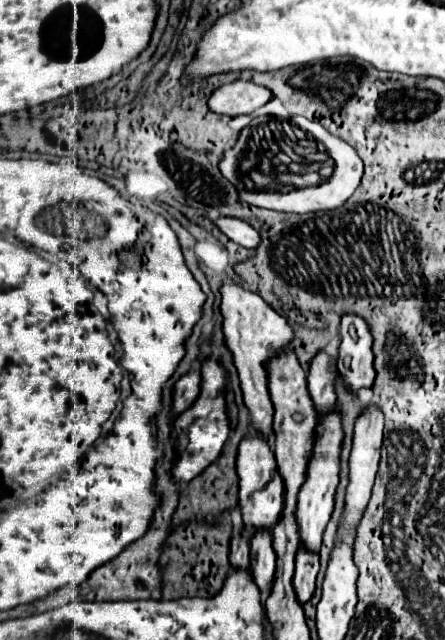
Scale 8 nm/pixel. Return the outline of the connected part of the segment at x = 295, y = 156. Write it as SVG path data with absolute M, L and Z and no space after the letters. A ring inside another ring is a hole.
M306 120L306 124L302 130L290 130L280 150L264 150L262 158L220 160L218 168L222 176L236 186L240 200L276 212L310 214L340 208L354 194L364 172L356 150L342 138L330 134L320 122Z

